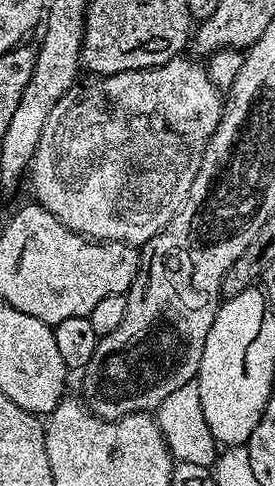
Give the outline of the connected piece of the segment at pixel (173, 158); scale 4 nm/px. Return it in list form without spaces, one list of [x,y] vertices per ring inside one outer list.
[[[180,54],[156,68],[129,70],[112,76],[95,76],[88,84],[76,83],[75,87],[70,88],[61,98],[61,102],[53,106],[52,112],[49,113],[49,122],[45,122],[45,130],[41,130],[41,142],[31,158],[29,180],[31,176],[31,188],[35,191],[34,199],[45,210],[49,210],[49,214],[56,216],[69,230],[87,237],[88,240],[100,242],[112,240],[122,244],[142,246],[150,242],[179,212],[183,199],[189,194],[189,186],[193,186],[193,178],[201,166],[201,158],[207,148],[209,138],[221,122],[225,103],[224,93],[215,88],[213,82],[209,82],[206,67],[194,59],[186,60],[185,57],[186,55]]]

